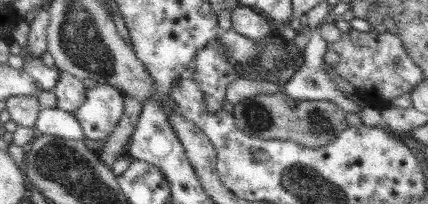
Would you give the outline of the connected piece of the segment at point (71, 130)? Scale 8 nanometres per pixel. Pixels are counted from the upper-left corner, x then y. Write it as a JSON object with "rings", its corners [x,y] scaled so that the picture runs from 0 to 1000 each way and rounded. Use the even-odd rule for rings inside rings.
{"rings":[[[136,525],[103,534],[96,549],[84,642],[89,657],[138,667],[154,686],[206,686],[196,618],[173,559]]]}

